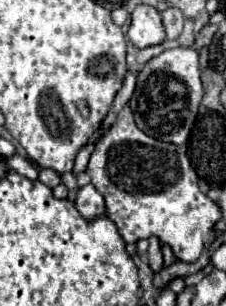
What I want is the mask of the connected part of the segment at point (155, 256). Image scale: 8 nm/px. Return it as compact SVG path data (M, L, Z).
M154 239L154 247L152 247L152 243L150 243L148 255L150 255L150 267L154 269L154 273L158 273L158 271L162 269L162 251L160 251L160 245L158 245L156 239Z

